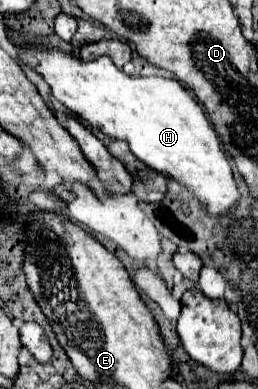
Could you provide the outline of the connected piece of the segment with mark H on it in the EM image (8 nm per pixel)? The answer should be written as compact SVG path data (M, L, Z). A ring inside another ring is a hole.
M29 45L27 51L31 51L37 57L35 71L49 83L51 93L57 101L61 101L69 111L79 115L83 121L101 129L111 139L125 139L137 159L141 159L145 165L149 165L157 173L165 177L173 177L175 181L191 189L211 217L225 215L239 201L239 189L235 185L227 155L223 153L219 135L215 133L213 125L205 117L203 107L191 97L191 93L177 79L131 77L131 75L125 75L121 69L117 69L113 61L109 61L109 57L83 61L79 57L67 55L57 49L41 51L35 45Z

